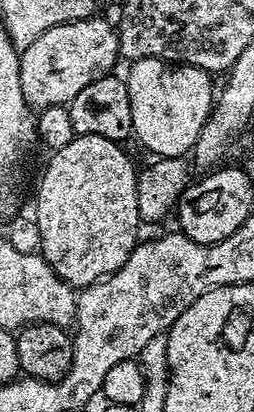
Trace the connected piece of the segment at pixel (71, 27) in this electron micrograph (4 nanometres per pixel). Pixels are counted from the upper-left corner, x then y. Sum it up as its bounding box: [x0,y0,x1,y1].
[19,16,119,112]

